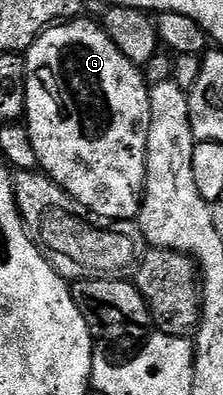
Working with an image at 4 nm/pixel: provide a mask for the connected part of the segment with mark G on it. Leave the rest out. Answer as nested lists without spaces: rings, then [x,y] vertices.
[[[74,18],[58,22],[52,28],[46,28],[45,33],[36,40],[29,51],[24,53],[25,81],[27,82],[27,102],[25,103],[24,123],[29,130],[29,137],[35,146],[37,164],[40,171],[55,181],[72,200],[77,200],[84,211],[101,217],[102,221],[115,220],[136,221],[141,213],[141,197],[145,194],[145,167],[147,166],[147,134],[151,122],[151,106],[149,105],[150,86],[146,83],[142,69],[123,58],[121,51],[111,42],[109,35],[100,23],[92,24],[86,18]]]

